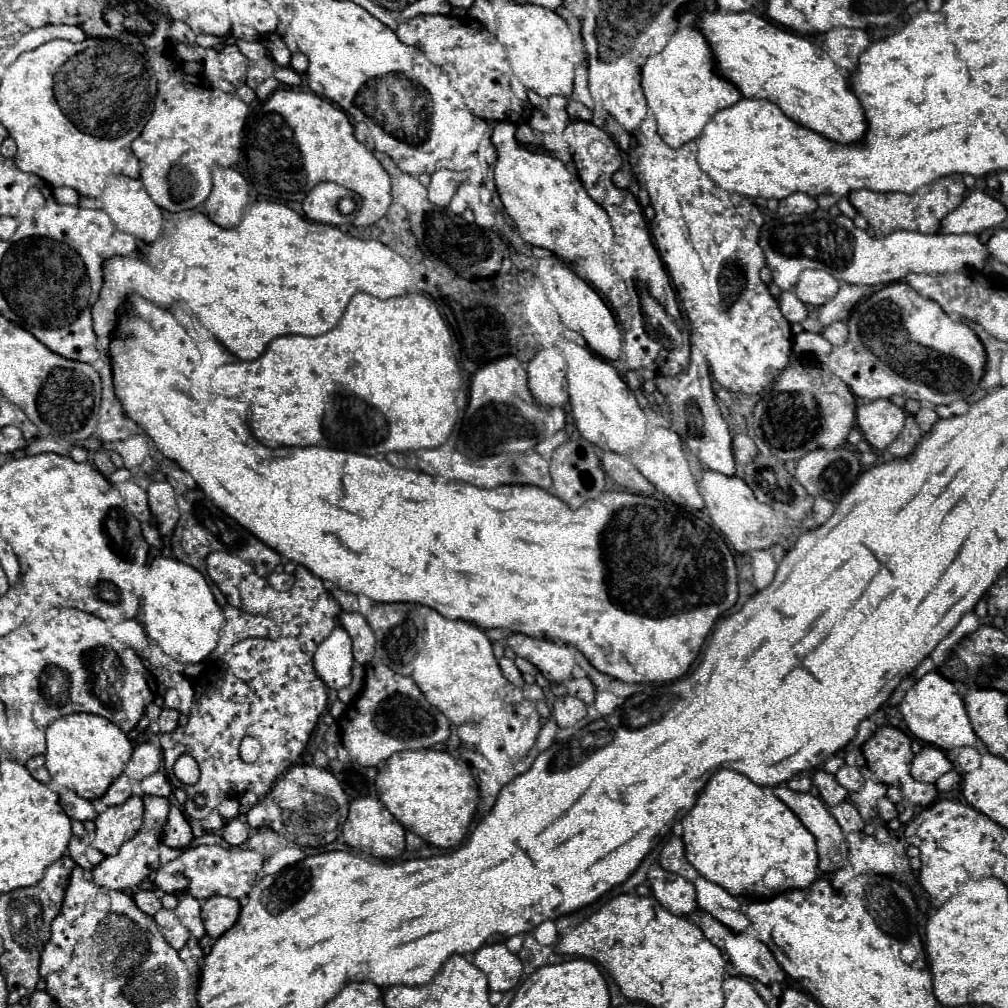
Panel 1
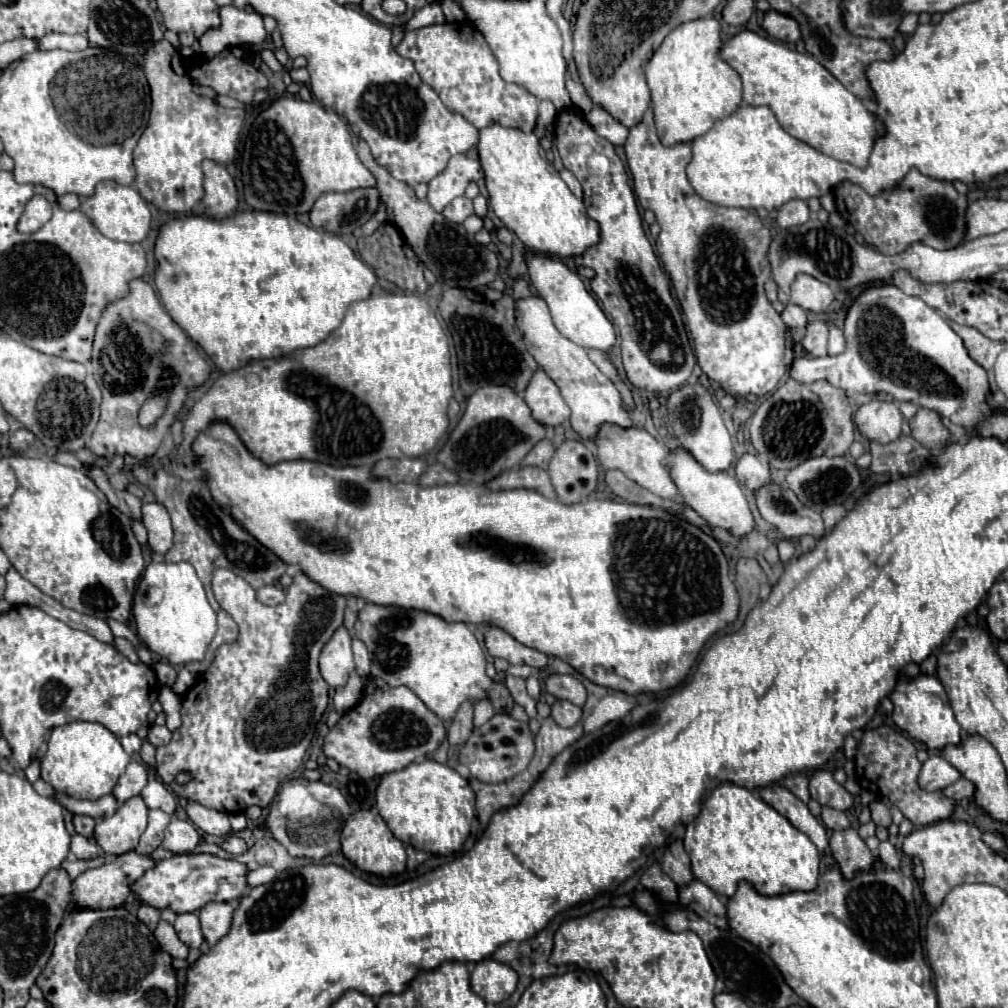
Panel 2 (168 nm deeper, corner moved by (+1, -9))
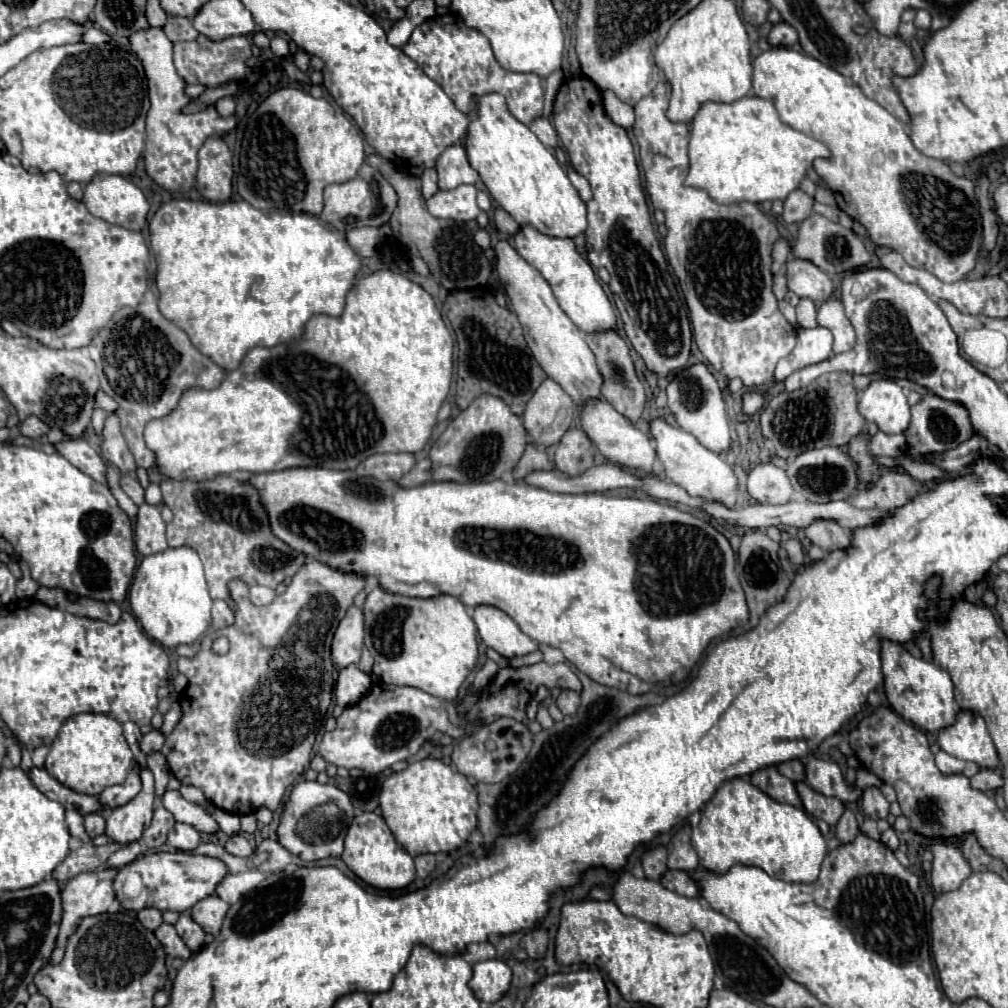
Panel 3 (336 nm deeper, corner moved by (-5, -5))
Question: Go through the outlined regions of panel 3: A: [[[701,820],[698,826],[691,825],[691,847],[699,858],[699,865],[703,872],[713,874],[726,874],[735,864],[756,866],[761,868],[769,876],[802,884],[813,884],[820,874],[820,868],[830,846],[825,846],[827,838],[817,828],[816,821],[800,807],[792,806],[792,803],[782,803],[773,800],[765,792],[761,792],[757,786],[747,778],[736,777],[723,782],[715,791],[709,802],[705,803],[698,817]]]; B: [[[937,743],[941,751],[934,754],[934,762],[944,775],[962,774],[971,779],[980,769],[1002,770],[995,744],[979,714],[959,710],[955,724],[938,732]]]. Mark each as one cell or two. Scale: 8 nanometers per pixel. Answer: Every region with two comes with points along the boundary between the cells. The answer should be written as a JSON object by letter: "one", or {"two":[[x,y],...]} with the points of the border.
{"A":"one","B":{"two":[[941,750],[960,759],[973,761],[980,768]]}}

